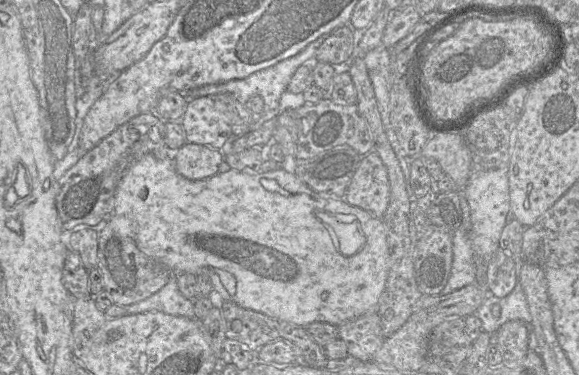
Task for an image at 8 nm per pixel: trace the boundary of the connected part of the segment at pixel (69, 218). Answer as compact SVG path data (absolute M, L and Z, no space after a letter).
M155 108L139 114L119 126L93 149L84 153L78 162L67 170L58 181L56 209L63 231L73 230L77 225L97 225L113 212L117 185L125 172L140 158L153 155L170 158L171 151L165 144L165 124Z

